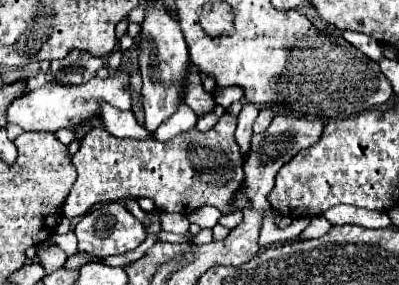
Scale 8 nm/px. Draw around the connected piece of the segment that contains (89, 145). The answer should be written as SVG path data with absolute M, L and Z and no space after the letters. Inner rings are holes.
M225 112L209 132L193 128L169 142L159 142L155 138L119 140L107 134L107 130L91 128L81 140L79 152L73 156L77 180L65 200L63 214L67 218L77 218L87 214L93 204L133 196L151 198L159 212L189 214L205 204L223 212L233 212L233 198L229 194L235 192L235 184L243 182L243 158L235 142L235 128L237 118L229 112Z

